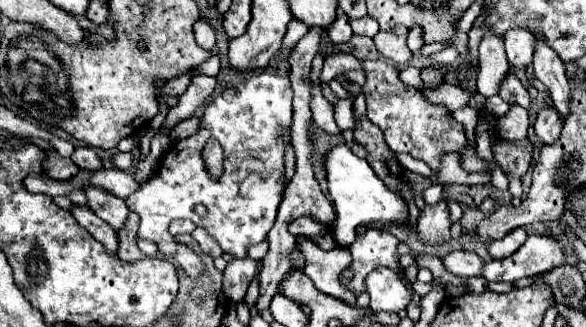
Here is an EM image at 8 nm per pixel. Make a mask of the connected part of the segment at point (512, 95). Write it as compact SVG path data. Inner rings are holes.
M512 71L506 75L506 81L502 81L502 85L498 89L498 95L510 105L516 103L516 105L522 105L522 107L530 107L530 95Z

